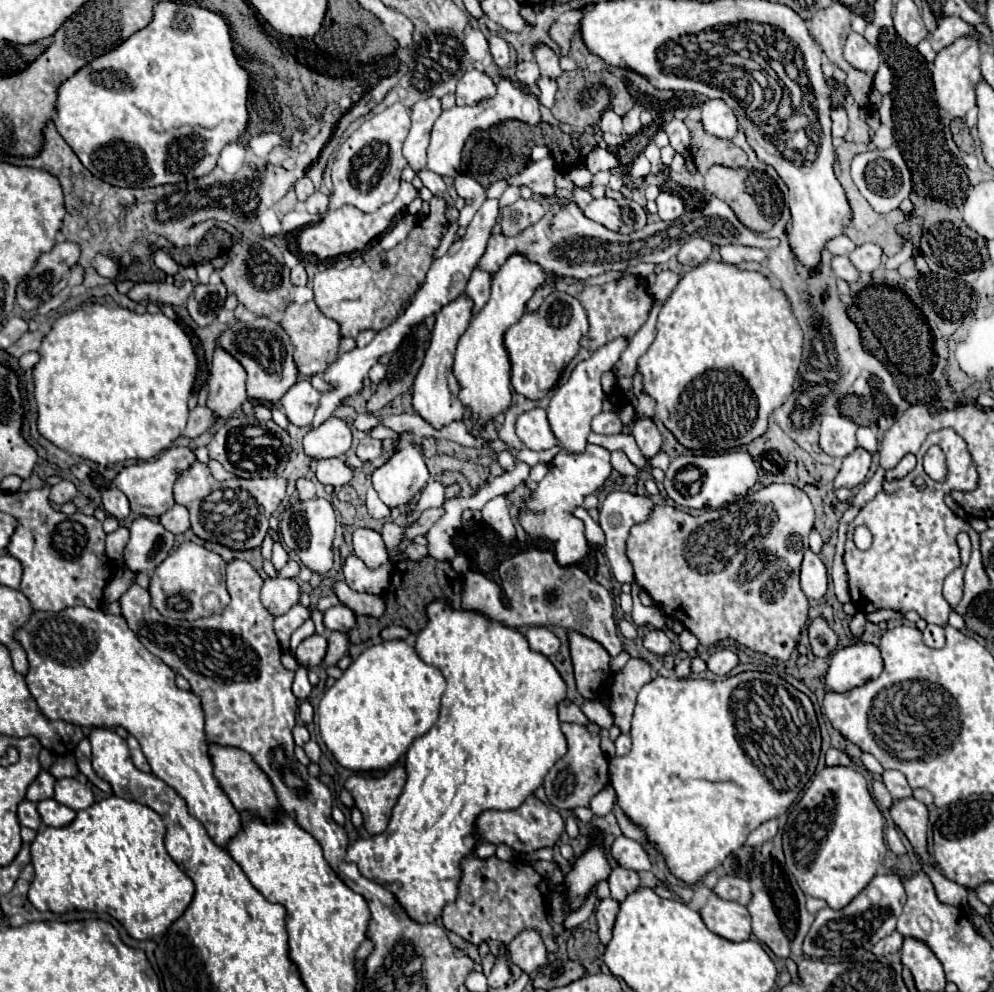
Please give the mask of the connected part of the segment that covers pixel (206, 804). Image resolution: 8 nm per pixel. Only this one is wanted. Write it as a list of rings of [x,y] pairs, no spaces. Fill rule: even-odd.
[[[84,606],[66,608],[62,612],[34,612],[16,632],[16,640],[28,654],[30,670],[26,674],[26,684],[44,716],[50,720],[66,720],[76,726],[126,728],[128,734],[140,742],[152,774],[186,800],[188,812],[204,824],[210,838],[220,848],[228,848],[228,842],[242,830],[242,818],[214,776],[210,742],[204,732],[202,702],[194,692],[176,686],[174,670],[142,646],[122,616],[104,614],[102,610],[90,610]]]

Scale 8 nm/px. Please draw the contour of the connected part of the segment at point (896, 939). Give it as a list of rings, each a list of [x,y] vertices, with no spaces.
[[[892,932],[890,936],[882,938],[882,940],[872,948],[872,952],[874,952],[876,956],[888,956],[888,954],[898,952],[898,950],[902,948],[902,942],[904,942],[904,936],[902,936],[900,932]]]

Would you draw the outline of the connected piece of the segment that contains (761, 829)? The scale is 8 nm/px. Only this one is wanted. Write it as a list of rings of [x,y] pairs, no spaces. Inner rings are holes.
[[[768,820],[768,822],[760,824],[754,832],[750,832],[748,844],[754,846],[754,848],[756,848],[756,846],[762,846],[766,840],[774,838],[776,832],[778,832],[778,820]]]

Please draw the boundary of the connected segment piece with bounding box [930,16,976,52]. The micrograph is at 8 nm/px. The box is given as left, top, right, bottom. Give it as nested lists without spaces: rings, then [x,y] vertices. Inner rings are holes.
[[[942,16],[938,20],[938,26],[936,30],[932,32],[930,36],[930,42],[932,42],[932,48],[934,52],[940,52],[942,48],[950,46],[956,38],[960,36],[976,36],[976,30],[966,24],[962,18],[954,18],[954,16]]]

